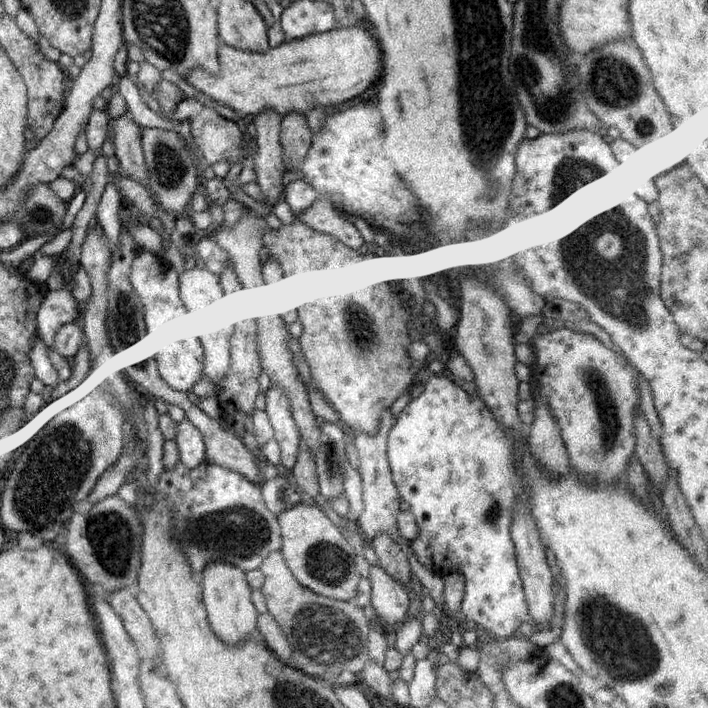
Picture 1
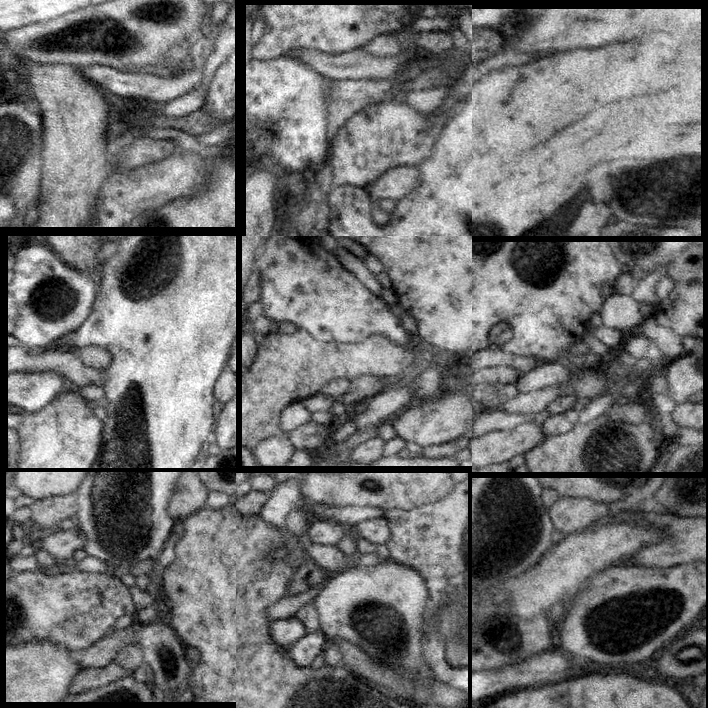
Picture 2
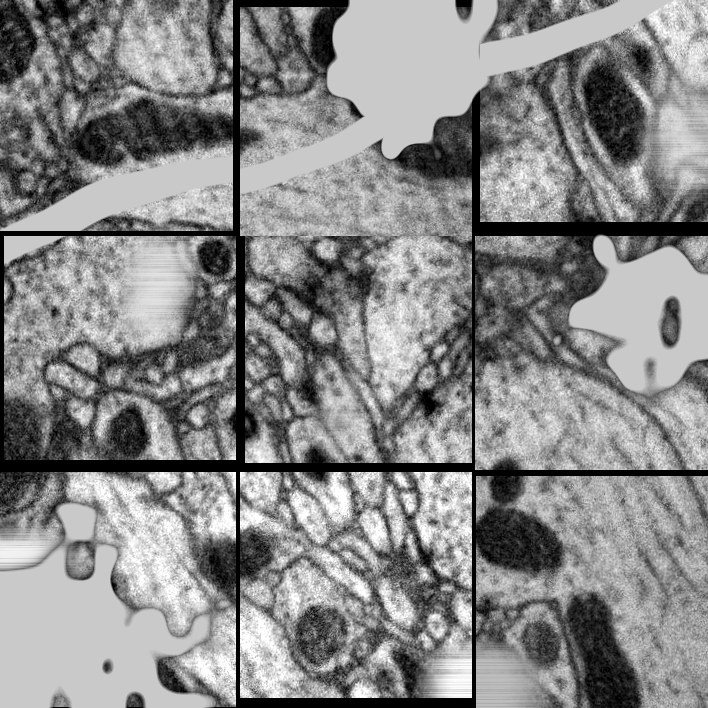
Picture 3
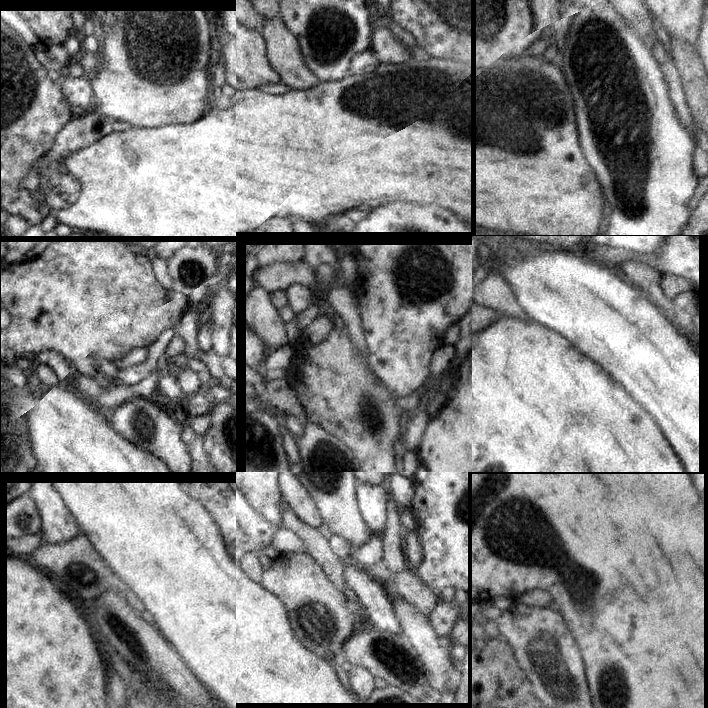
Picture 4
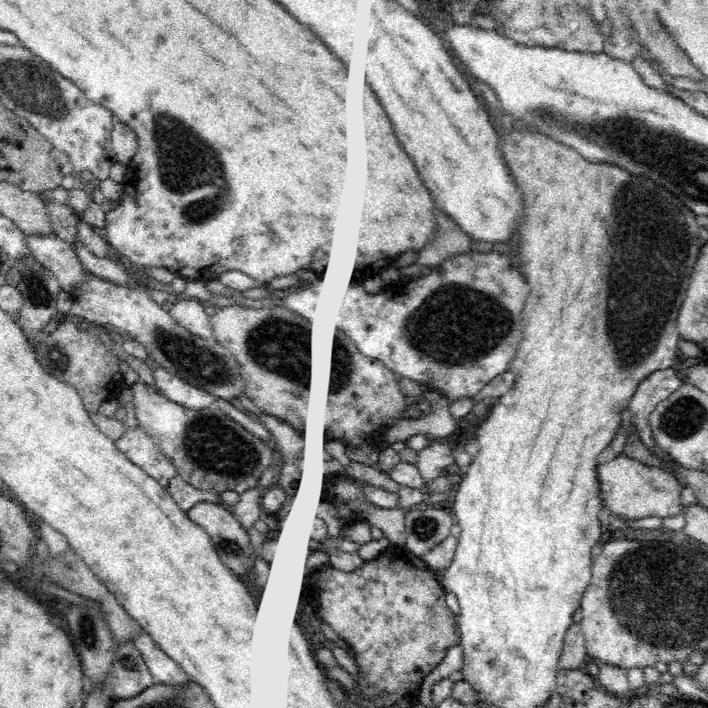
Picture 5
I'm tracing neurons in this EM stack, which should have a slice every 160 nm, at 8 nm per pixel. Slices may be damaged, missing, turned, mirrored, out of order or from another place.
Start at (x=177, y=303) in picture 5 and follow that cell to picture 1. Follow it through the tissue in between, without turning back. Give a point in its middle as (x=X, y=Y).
(x=389, y=599)

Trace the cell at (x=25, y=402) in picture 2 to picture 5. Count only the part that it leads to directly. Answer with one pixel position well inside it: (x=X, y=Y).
(x=631, y=490)

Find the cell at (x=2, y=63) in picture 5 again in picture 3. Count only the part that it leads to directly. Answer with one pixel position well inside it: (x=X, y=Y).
(x=538, y=640)

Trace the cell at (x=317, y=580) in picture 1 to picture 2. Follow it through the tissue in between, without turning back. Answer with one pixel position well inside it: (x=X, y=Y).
(x=480, y=452)

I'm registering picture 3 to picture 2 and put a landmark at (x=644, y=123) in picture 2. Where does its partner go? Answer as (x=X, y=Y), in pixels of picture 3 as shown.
(x=658, y=612)

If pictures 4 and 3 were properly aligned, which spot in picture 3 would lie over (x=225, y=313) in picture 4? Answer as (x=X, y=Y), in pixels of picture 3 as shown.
(x=224, y=314)

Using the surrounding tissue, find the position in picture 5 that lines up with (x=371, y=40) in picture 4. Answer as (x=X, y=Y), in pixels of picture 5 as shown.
(x=682, y=379)

